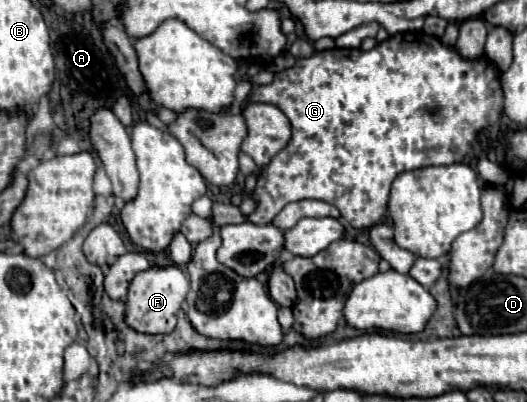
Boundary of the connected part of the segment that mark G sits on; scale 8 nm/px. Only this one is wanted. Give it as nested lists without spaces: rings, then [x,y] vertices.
[[[398,33],[392,35],[390,39],[386,39],[384,43],[378,43],[374,49],[370,51],[362,51],[362,49],[328,49],[328,51],[318,51],[310,57],[300,57],[296,59],[296,65],[290,69],[284,69],[280,73],[274,75],[274,81],[270,85],[260,85],[260,87],[252,87],[250,93],[250,101],[262,101],[262,103],[272,103],[276,105],[286,117],[290,117],[292,123],[292,139],[290,139],[290,147],[286,145],[278,155],[274,155],[270,159],[270,163],[266,167],[260,169],[258,175],[258,185],[252,191],[252,199],[256,199],[256,209],[252,215],[248,215],[250,223],[256,225],[270,225],[274,215],[290,201],[300,201],[300,199],[320,199],[326,203],[332,203],[342,219],[346,219],[352,227],[356,229],[364,229],[364,227],[372,227],[378,223],[378,219],[386,213],[386,203],[388,203],[388,195],[390,195],[390,185],[394,181],[396,175],[400,175],[402,171],[412,171],[412,169],[420,169],[420,167],[430,167],[430,165],[452,165],[464,159],[464,155],[470,151],[470,145],[474,141],[474,133],[486,125],[492,125],[494,121],[498,121],[500,113],[502,113],[502,87],[500,87],[500,71],[496,69],[496,65],[492,65],[486,57],[480,57],[476,61],[466,61],[462,59],[452,47],[446,47],[440,43],[440,39],[430,37],[426,33]]]

